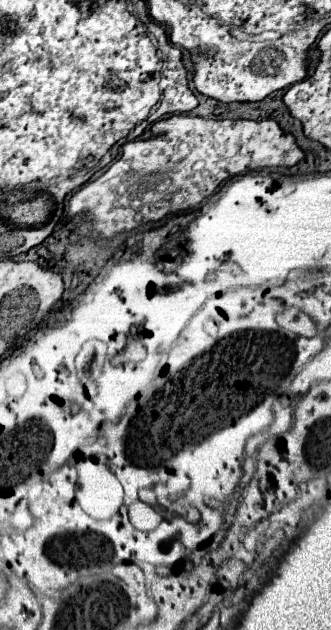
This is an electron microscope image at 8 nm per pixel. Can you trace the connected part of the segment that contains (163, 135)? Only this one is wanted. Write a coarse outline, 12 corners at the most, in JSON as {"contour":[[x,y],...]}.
{"contour":[[172,116],[70,200],[112,238],[304,158],[274,120]]}

